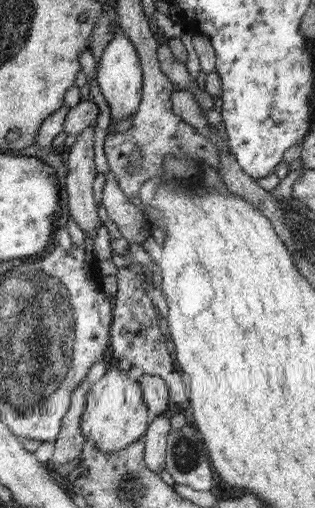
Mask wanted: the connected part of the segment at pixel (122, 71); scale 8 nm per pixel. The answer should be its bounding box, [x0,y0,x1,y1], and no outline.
[97,30,142,123]

